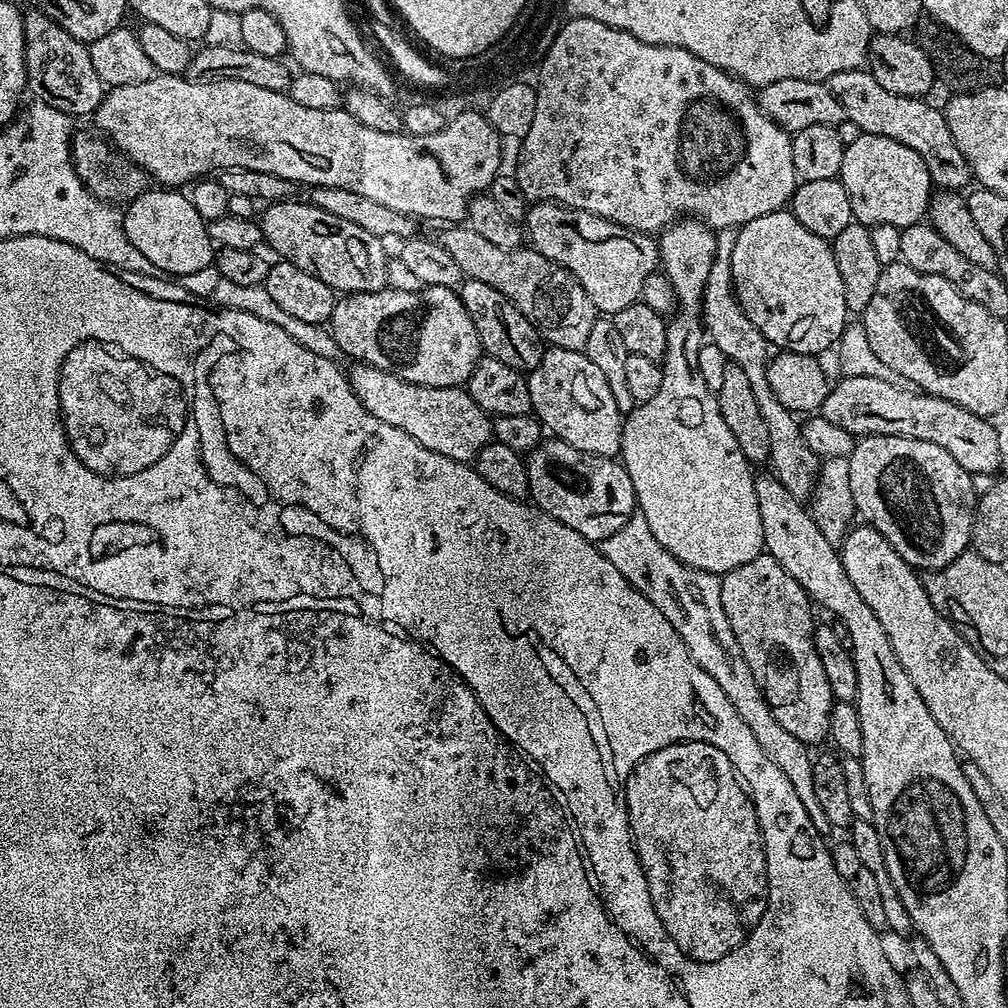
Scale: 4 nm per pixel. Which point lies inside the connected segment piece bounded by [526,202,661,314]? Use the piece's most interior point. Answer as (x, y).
(611, 261)

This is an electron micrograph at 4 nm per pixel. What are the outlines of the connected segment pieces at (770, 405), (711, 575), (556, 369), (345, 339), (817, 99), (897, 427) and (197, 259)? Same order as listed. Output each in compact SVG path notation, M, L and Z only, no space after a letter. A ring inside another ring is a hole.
M725 228L716 238L716 260L712 263L710 278L704 287L704 299L702 301L702 319L707 335L711 343L722 350L722 354L728 356L729 361L742 366L746 379L754 390L754 398L758 401L758 410L762 410L762 419L766 421L766 427L770 430L770 472L794 494L794 498L808 502L811 501L816 489L817 480L820 477L822 465L821 457L810 450L806 444L804 430L797 413L786 410L782 402L770 390L770 378L768 377L768 361L770 359L770 345L767 338L746 318L746 310L738 302L732 287L732 255L734 254L734 242L737 229Z
M639 514L631 516L610 538L599 541L599 550L607 560L612 563L630 582L630 586L637 588L644 597L662 614L666 614L666 622L678 630L680 637L686 642L686 650L722 686L722 691L726 693L726 698L730 698L734 710L754 730L754 738L758 738L758 746L766 750L770 762L790 778L790 786L794 786L798 798L802 798L802 806L806 806L806 814L810 814L810 822L821 834L828 834L833 831L830 826L830 818L822 811L822 806L818 806L817 798L814 794L814 770L812 762L814 759L809 745L798 742L794 734L790 734L778 723L778 718L770 710L758 682L754 682L754 674L750 674L750 666L746 666L746 658L742 658L742 650L738 646L738 638L734 638L734 630L730 630L730 618L726 618L726 610L722 606L722 594L720 593L720 576L714 572L703 572L697 568L686 566L674 558L650 534L650 526L646 526L646 518Z
M549 347L545 351L542 362L538 362L538 366L527 373L527 377L532 412L547 431L548 428L552 431L549 433L555 439L566 442L574 446L574 450L582 450L586 454L619 457L624 437L625 417L618 410L618 402L614 402L614 394L610 394L606 374L598 370L598 366L594 366L594 362L590 362L588 356L585 356L583 352Z
M430 285L418 290L394 290L385 286L377 292L349 292L336 301L330 331L345 357L353 356L353 361L386 370L418 386L463 385L482 355L478 330L474 330L474 322L455 287Z
M859 68L842 74L830 74L821 80L782 78L773 84L763 85L758 92L760 109L789 134L806 130L806 126L835 126L842 122L854 122L860 127L861 133L894 138L894 142L910 146L910 150L914 150L926 162L926 170L937 189L967 189L967 184L974 180L970 162L954 140L947 115L928 102L919 96L890 94L890 90L883 88L871 71Z
M841 375L840 381L833 383L826 394L826 402L822 415L830 418L830 422L842 426L842 430L850 430L850 434L857 438L865 436L905 436L922 442L934 442L934 446L942 446L958 466L973 474L996 474L1000 468L1000 459L1004 452L1000 449L1000 436L991 419L979 416L946 398L930 396L927 392L919 391L913 387L902 390L883 378L870 378L869 376Z
M156 186L134 198L123 209L126 238L145 258L150 258L157 273L172 278L194 274L194 270L206 270L214 264L214 245L205 220L194 210L187 195L180 190Z

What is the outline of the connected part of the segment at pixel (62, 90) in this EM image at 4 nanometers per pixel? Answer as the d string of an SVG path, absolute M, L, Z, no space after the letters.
M33 10L25 11L24 17L24 61L26 62L26 74L28 82L26 85L29 93L33 92L35 99L46 106L54 106L54 110L62 110L62 114L73 118L79 116L91 117L96 108L101 104L106 91L106 85L101 82L98 74L94 71L94 64L88 53L88 44L83 40L74 38L74 34L66 34L54 18L50 18L45 12Z

